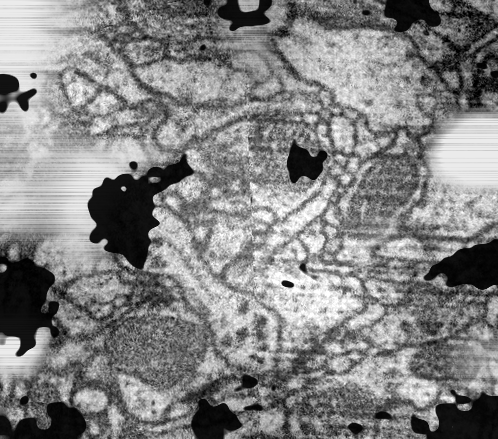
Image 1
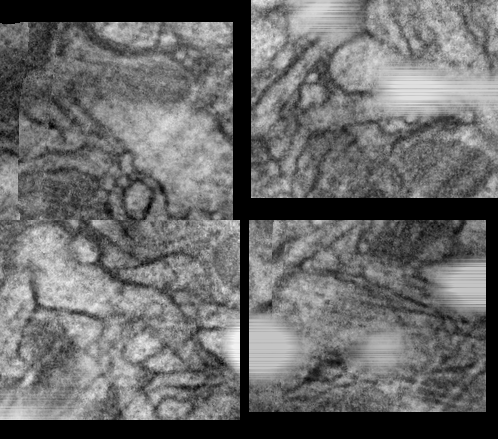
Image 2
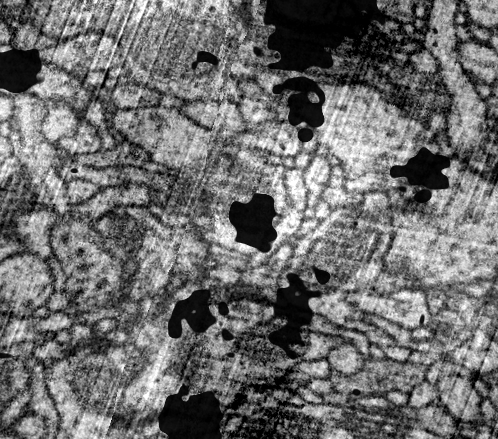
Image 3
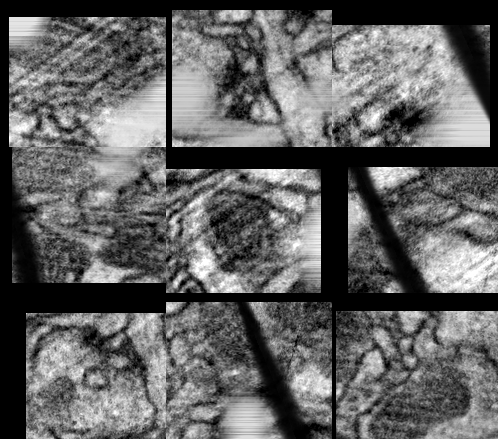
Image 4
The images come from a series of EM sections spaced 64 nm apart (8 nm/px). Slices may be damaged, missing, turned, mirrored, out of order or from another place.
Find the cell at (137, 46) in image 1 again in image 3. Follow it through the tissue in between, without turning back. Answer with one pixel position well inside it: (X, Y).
(124, 97)

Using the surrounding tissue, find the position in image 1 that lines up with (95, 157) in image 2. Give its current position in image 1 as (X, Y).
(296, 98)

